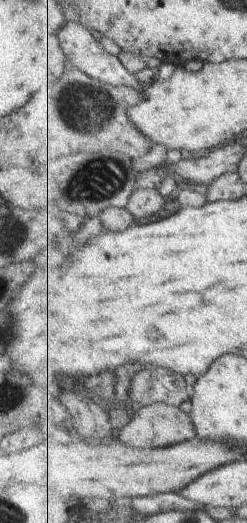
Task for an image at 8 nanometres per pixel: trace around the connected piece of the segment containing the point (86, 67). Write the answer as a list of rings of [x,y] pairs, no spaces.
[[[72,19],[67,23],[61,29],[60,41],[65,45],[65,55],[70,65],[105,83],[132,87],[142,94],[144,86],[135,79],[135,75],[127,71],[119,56],[104,49],[99,40],[93,37],[91,30],[80,22]]]

